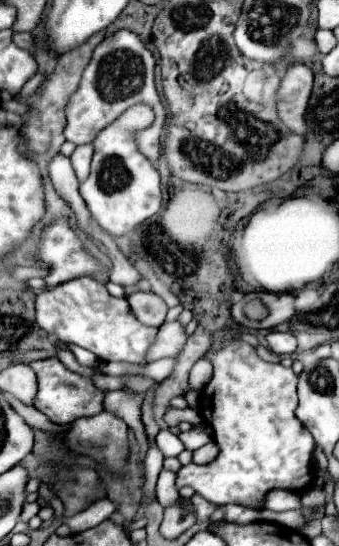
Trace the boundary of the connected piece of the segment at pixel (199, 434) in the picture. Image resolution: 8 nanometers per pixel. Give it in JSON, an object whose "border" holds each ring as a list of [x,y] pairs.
{"border":[[[201,423],[189,431],[180,432],[178,437],[187,450],[197,450],[212,441],[212,430],[207,423]]]}

